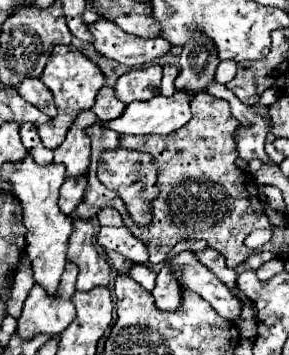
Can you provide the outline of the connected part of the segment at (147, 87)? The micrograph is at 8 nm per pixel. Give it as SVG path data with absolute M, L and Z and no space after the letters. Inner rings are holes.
M160 64L134 68L118 78L114 90L124 104L130 104L136 100L150 100L156 94L160 94L160 78L162 78Z

